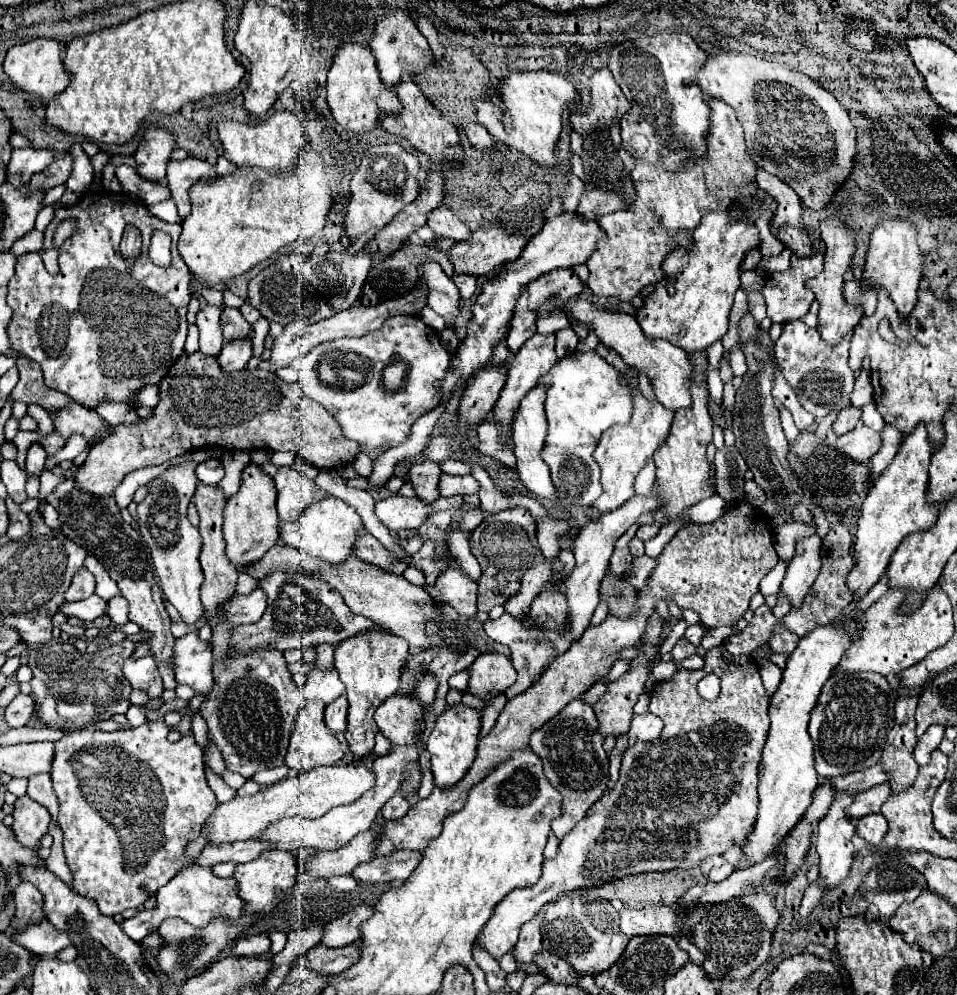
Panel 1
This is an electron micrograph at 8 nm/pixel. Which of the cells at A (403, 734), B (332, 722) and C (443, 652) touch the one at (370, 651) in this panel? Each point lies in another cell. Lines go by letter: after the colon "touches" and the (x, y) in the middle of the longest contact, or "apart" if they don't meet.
A: touches (378, 707)
B: touches (347, 713)
C: touches (401, 673)

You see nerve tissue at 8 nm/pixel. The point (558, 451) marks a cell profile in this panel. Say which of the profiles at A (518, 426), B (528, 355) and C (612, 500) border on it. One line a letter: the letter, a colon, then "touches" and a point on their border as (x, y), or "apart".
A: touches (544, 440)
B: touches (548, 371)
C: touches (605, 430)

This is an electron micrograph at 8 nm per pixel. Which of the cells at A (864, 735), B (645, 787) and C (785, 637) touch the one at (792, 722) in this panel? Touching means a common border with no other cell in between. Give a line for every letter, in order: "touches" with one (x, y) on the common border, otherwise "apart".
A: touches (809, 720)
B: touches (759, 773)
C: touches (796, 647)

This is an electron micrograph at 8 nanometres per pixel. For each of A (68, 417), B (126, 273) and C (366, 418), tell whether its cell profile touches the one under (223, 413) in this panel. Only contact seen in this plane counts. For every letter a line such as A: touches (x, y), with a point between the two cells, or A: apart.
A: touches (106, 435)
B: touches (169, 367)
C: touches (331, 415)

